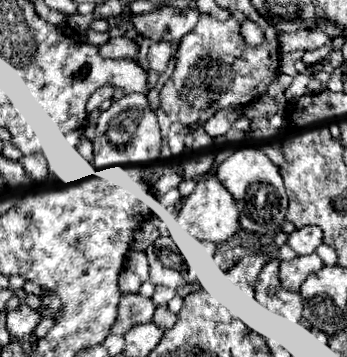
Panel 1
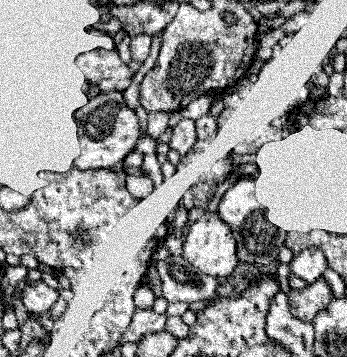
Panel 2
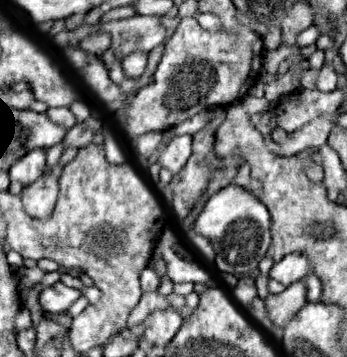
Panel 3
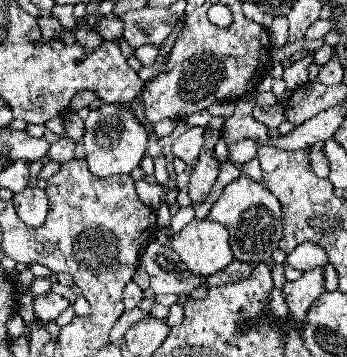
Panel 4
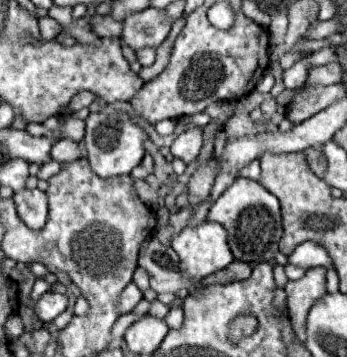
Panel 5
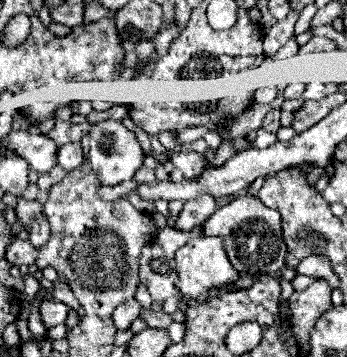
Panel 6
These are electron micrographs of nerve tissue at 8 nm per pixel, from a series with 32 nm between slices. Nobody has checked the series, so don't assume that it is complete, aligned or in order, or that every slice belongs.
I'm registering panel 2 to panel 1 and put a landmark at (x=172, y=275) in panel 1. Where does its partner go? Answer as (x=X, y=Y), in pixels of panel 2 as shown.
(x=186, y=291)

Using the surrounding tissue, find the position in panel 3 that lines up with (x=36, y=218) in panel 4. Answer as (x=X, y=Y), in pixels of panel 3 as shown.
(x=44, y=212)

